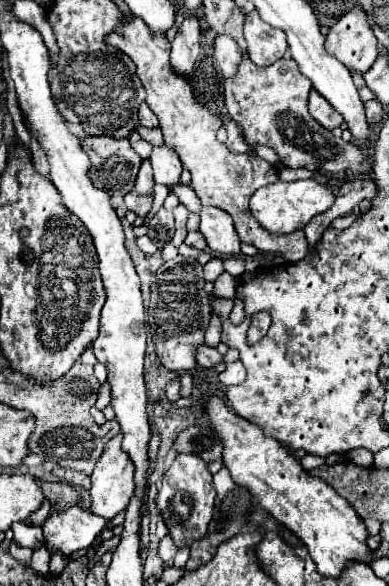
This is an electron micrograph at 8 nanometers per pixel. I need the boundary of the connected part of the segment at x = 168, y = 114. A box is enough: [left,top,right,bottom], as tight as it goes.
[106,16,308,262]

